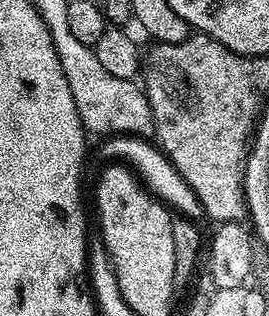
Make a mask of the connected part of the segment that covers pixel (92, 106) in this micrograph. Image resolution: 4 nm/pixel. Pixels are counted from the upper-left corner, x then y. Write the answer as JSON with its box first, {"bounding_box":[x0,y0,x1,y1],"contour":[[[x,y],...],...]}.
{"bounding_box":[63,56,153,136],"contour":[[[87,56],[83,62],[73,64],[79,68],[63,68],[63,76],[67,76],[67,88],[71,88],[71,96],[75,96],[75,108],[81,117],[81,124],[86,131],[93,130],[100,136],[149,136],[153,133],[153,117],[149,101],[144,89],[134,80],[119,80],[119,76],[111,76],[99,64],[99,56]]]}

